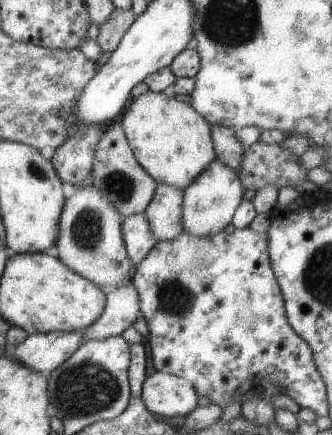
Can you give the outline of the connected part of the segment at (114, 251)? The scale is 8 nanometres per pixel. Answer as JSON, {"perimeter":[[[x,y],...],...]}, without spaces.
{"perimeter":[[[74,185],[73,194],[64,200],[61,214],[58,216],[57,236],[54,246],[57,248],[57,258],[71,271],[75,272],[94,285],[107,291],[129,283],[131,278],[125,279],[132,262],[128,259],[121,236],[122,218],[119,211],[111,204],[99,189],[93,185]]]}

